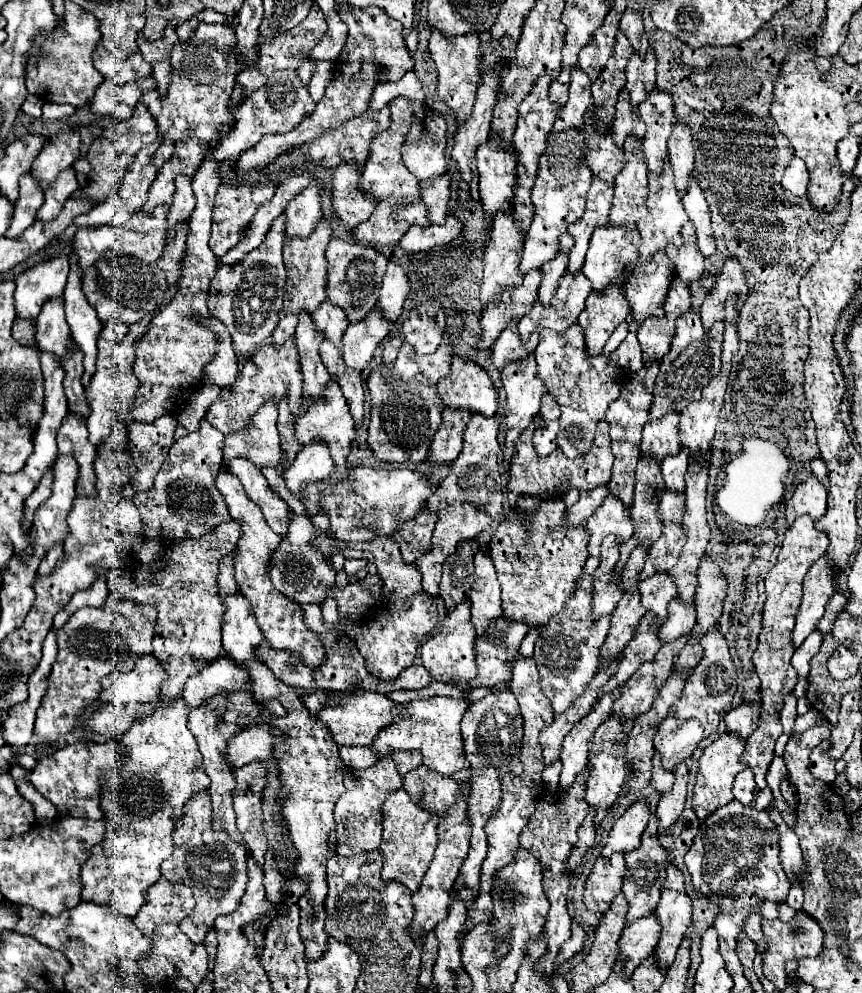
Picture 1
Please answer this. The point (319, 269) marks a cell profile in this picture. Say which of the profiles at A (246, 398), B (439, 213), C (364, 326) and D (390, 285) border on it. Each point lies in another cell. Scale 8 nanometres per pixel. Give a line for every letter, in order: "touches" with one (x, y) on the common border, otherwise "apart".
A: touches (281, 344)
B: apart
C: apart
D: apart

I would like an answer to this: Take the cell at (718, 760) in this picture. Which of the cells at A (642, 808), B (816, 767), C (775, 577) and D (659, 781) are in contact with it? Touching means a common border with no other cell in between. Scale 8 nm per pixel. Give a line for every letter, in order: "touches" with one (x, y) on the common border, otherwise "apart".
A: apart
B: apart
C: touches (741, 754)
D: apart

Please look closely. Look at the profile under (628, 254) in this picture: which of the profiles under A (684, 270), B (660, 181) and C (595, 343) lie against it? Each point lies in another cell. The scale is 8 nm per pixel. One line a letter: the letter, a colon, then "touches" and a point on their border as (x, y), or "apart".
A: apart
B: touches (638, 241)
C: touches (608, 291)

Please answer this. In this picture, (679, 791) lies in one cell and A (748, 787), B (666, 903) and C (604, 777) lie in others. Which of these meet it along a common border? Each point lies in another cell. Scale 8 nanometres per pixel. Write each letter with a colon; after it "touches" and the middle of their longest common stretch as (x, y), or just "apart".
A: apart
B: apart
C: apart

